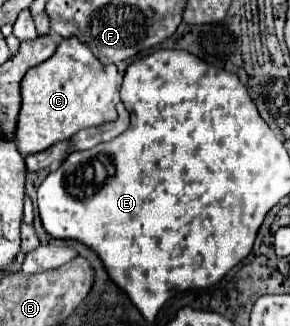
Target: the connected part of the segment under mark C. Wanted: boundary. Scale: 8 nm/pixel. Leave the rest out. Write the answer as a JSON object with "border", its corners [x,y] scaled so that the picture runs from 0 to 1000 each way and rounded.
{"border":[[[217,120],[190,163],[100,212],[72,248],[72,347],[59,371],[59,451],[79,475],[134,469],[190,433],[245,426],[266,402],[397,371],[397,285],[424,233],[393,196],[355,199],[272,120]]]}

